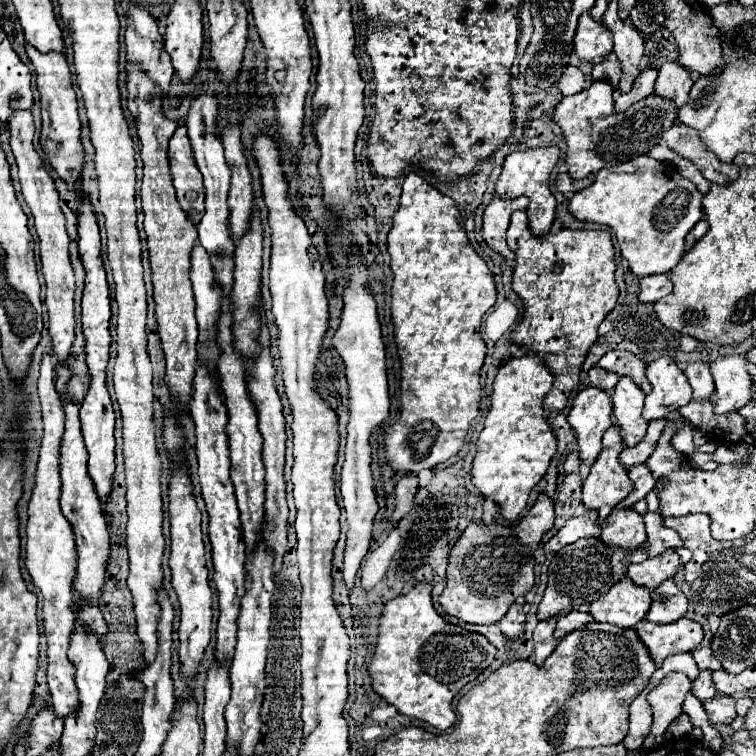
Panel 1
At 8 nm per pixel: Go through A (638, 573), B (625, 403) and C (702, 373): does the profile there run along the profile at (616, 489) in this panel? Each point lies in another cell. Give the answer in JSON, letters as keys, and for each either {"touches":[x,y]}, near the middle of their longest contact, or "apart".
{"A":"apart","B":{"touches":[619,434]},"C":"apart"}

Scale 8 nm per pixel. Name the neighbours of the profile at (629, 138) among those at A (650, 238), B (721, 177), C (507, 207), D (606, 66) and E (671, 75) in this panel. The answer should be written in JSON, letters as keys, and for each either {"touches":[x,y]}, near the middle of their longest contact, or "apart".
{"A":{"touches":[620,163]},"B":{"touches":[665,132]},"C":"apart","D":{"touches":[605,81]},"E":{"touches":[667,99]}}

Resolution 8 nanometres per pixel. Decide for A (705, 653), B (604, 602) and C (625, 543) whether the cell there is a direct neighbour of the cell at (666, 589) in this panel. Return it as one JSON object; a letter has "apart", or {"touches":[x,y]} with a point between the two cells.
{"A":"apart","B":{"touches":[650,604]},"C":"apart"}

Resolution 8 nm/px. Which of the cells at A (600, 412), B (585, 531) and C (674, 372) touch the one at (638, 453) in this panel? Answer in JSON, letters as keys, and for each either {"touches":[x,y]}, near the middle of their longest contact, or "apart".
{"A":"apart","B":"apart","C":{"touches":[657,419]}}

